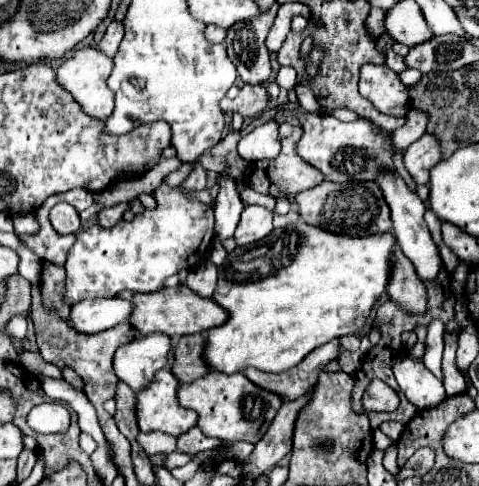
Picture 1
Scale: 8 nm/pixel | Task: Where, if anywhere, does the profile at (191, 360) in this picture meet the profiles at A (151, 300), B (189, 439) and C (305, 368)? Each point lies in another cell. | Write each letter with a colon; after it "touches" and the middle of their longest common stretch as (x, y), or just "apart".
A: touches (189, 334)
B: apart
C: apart

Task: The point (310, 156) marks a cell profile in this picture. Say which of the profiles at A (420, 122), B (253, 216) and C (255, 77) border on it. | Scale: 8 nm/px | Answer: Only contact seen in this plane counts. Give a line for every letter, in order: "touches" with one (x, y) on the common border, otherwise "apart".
A: touches (391, 143)
B: apart
C: apart

